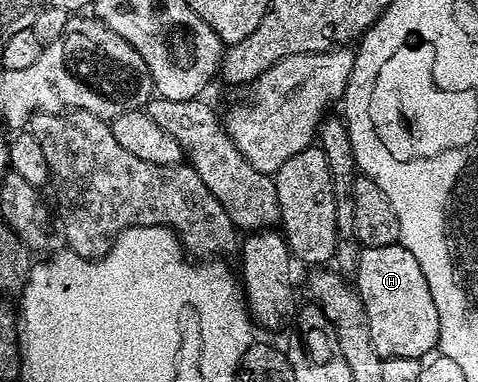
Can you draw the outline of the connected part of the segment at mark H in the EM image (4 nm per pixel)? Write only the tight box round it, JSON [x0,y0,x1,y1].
[356,244,440,360]

